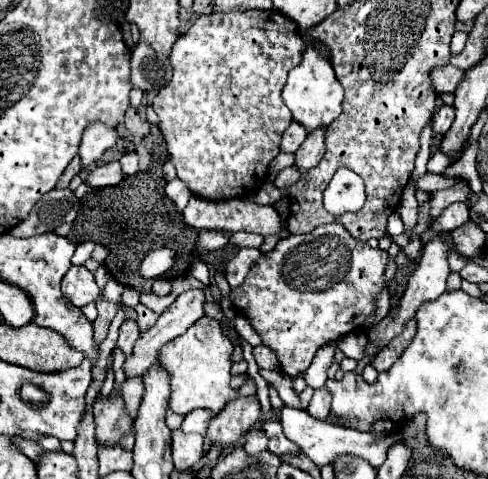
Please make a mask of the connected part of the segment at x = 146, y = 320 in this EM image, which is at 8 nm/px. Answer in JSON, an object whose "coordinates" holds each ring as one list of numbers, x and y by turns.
{"coordinates":[[138,304,136,314,138,314,138,320,136,320,136,322,138,322,140,330,146,330,146,328,154,326,154,324,156,324,156,320,158,320,158,314,156,314,156,312,152,312,150,308,146,308,144,304]]}

